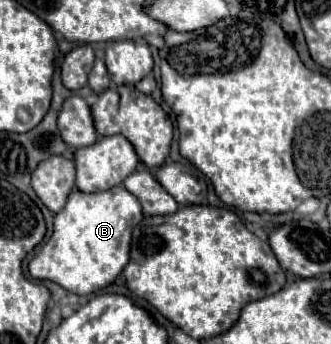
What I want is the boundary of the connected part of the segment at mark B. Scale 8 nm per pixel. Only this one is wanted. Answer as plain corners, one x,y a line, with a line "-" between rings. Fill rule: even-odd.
123,184
95,194
85,194
75,188
65,208
55,214
53,236
29,262
29,274
37,280
53,280
79,296
93,294
113,284
127,266
131,234
141,220
141,204

